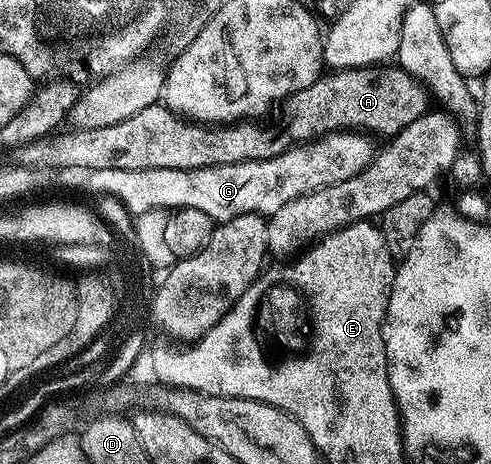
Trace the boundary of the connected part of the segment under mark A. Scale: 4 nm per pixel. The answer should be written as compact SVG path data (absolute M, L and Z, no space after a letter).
M378 64L364 66L355 70L337 70L317 78L315 84L303 88L299 92L282 98L277 115L273 122L265 120L229 120L224 124L206 124L190 120L180 114L173 113L168 106L158 104L143 108L143 112L135 112L127 120L110 126L94 126L77 128L71 134L58 133L48 140L36 141L28 147L34 163L46 167L78 166L79 168L127 168L128 170L146 170L147 168L207 168L223 164L239 164L251 160L267 160L271 156L279 156L294 144L314 142L317 138L338 132L360 132L365 136L397 134L411 120L419 120L430 109L431 94L427 87L415 76L408 74L396 64Z

